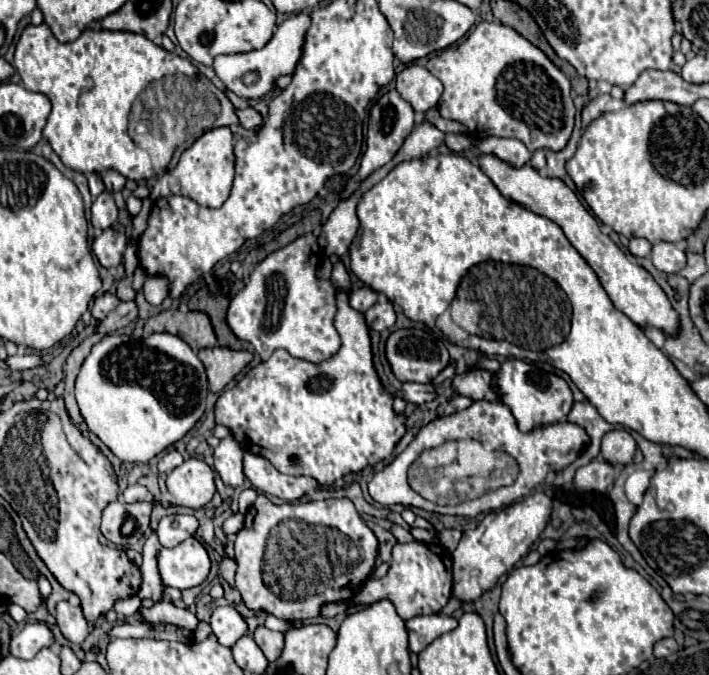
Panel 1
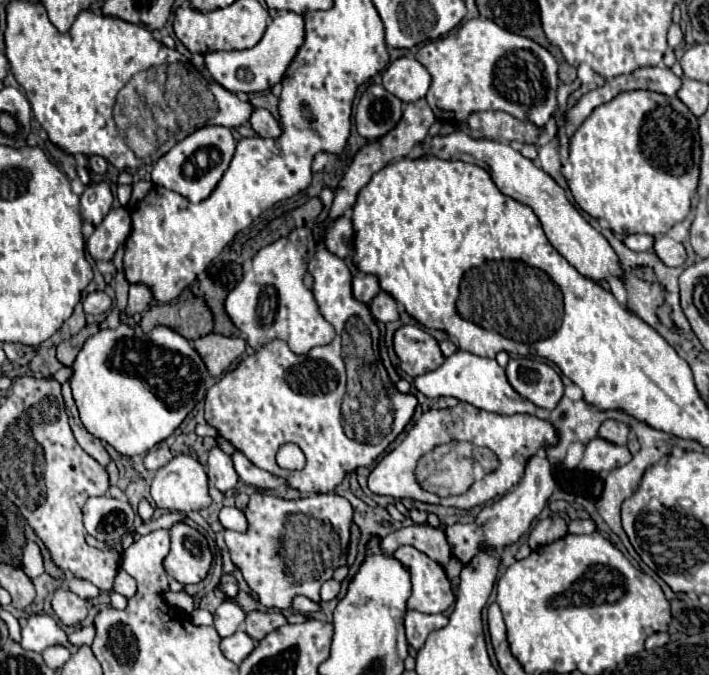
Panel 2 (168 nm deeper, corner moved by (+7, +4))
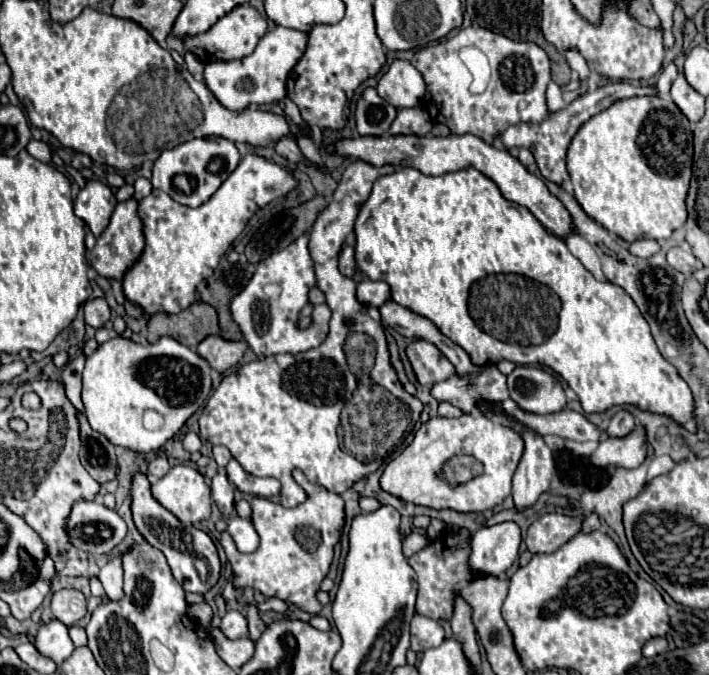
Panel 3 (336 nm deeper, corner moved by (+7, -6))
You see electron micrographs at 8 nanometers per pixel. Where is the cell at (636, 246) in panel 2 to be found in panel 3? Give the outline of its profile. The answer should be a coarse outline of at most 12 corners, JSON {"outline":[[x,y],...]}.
{"outline":[[639,239],[629,245],[637,257],[651,257],[659,251],[655,239]]}

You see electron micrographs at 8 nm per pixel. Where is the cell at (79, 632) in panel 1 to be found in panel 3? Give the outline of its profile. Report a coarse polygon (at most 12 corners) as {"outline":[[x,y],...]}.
{"outline":[[77,589],[55,591],[51,611],[67,627],[87,613]]}

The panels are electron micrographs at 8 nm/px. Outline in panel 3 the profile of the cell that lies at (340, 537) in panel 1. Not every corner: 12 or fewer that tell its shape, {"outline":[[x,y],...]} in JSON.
{"outline":[[253,497],[255,553],[221,533],[235,589],[319,613],[343,499]]}

